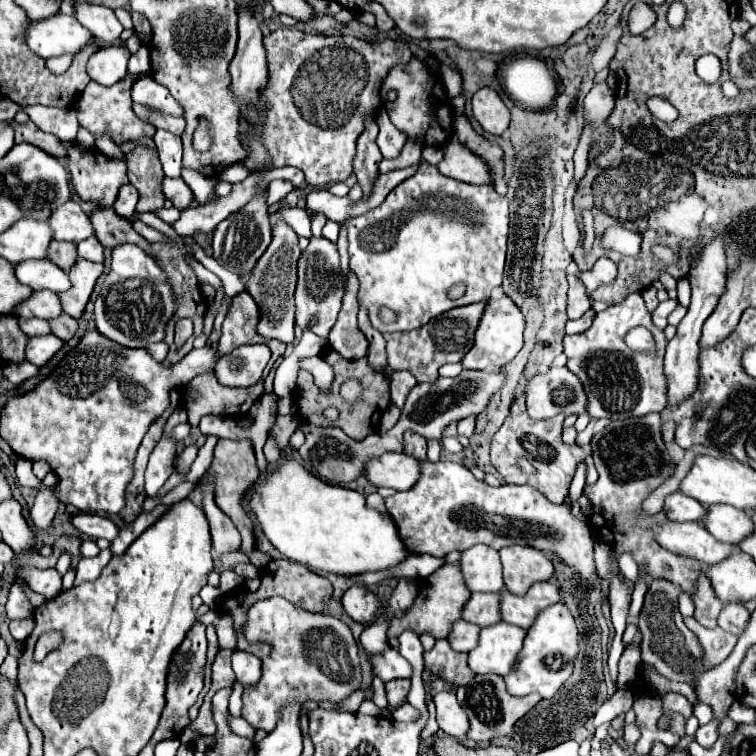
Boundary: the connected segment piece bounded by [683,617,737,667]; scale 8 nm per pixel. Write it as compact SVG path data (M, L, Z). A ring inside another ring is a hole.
M683 617L685 625L689 627L693 633L697 633L701 645L703 645L703 651L705 651L705 663L711 667L719 665L721 661L725 661L725 657L733 651L735 643L737 643L737 637L723 631L721 627L717 629L705 629L701 627L694 617Z

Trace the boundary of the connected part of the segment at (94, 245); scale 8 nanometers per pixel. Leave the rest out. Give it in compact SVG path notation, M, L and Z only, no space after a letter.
M89 237L85 241L81 241L77 245L77 253L79 257L87 259L87 261L103 261L103 245L97 241L97 237Z

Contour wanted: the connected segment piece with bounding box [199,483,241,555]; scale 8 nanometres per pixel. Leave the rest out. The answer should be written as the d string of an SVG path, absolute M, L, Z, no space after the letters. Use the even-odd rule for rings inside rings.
M199 485L203 491L203 511L207 515L209 527L211 527L211 537L213 537L213 549L217 555L225 555L225 553L233 553L239 549L241 545L241 535L237 533L237 527L233 525L233 521L215 505L213 501L213 487L207 485Z

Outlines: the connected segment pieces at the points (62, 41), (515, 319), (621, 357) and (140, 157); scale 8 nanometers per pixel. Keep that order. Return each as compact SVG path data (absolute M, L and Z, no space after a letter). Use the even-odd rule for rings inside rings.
M59 13L45 21L33 21L27 29L27 45L33 53L47 57L59 57L63 53L81 51L89 39L91 31L85 29L75 17Z
M507 295L499 299L489 299L485 313L481 317L481 325L475 333L475 345L461 361L463 367L465 369L499 369L507 365L523 347L523 329L525 329L523 313Z
M633 293L625 301L611 305L605 311L597 313L593 319L593 325L587 331L583 331L579 335L565 335L563 345L565 345L565 355L569 357L569 361L567 361L569 371L573 371L585 387L587 413L591 417L595 417L595 419L601 419L601 417L627 419L627 417L641 417L641 415L647 415L651 411L665 409L665 405L667 405L667 379L663 373L663 355L665 355L667 339L665 339L665 333L653 325L651 313L647 311L647 307L643 303L641 293ZM639 325L647 327L653 333L655 353L639 353L639 351L633 351L625 345L625 335L629 333L629 329L639 327Z
M137 147L127 155L127 175L133 187L139 191L137 211L155 213L163 207L165 195L161 193L163 169L155 151L147 147Z

